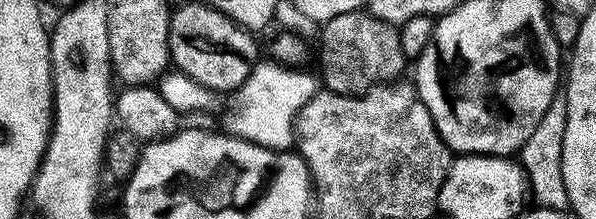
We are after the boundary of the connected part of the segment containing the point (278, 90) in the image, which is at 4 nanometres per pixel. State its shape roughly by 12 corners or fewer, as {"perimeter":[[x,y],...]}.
{"perimeter":[[254,64],[228,97],[224,127],[285,150],[319,80]]}

